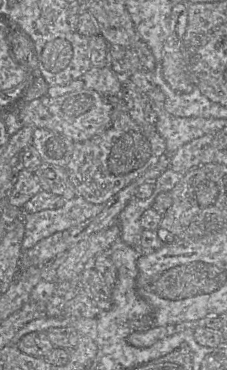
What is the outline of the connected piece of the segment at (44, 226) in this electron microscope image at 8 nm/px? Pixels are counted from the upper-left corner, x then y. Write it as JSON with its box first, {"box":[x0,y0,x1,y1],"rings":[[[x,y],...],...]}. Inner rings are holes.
{"box":[22,196,103,250],"rings":[[[75,196],[66,200],[65,204],[58,209],[47,209],[35,213],[23,211],[25,235],[22,250],[28,250],[52,234],[74,227],[98,215],[103,207],[103,204],[93,204],[81,196]],[[76,206],[79,206],[82,212],[78,217],[72,217],[72,209]]]}

